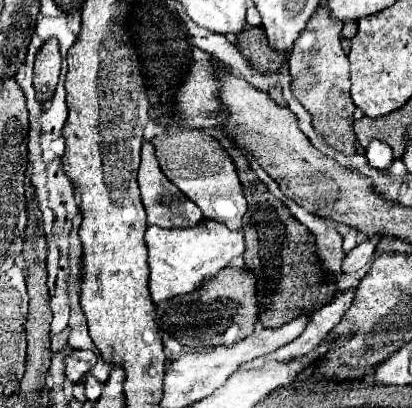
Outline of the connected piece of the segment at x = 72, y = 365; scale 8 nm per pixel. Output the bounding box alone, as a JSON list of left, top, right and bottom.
[63,351,95,381]

